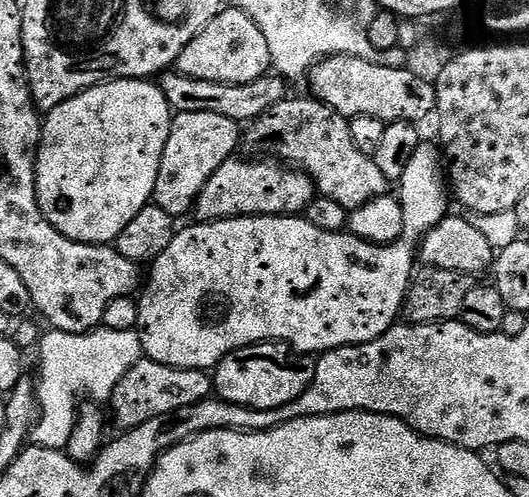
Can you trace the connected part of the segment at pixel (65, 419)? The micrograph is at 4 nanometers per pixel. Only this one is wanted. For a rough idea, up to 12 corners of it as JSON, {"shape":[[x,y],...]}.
{"shape":[[52,330],[38,345],[31,439],[67,449],[76,392],[111,401],[135,331]]}

